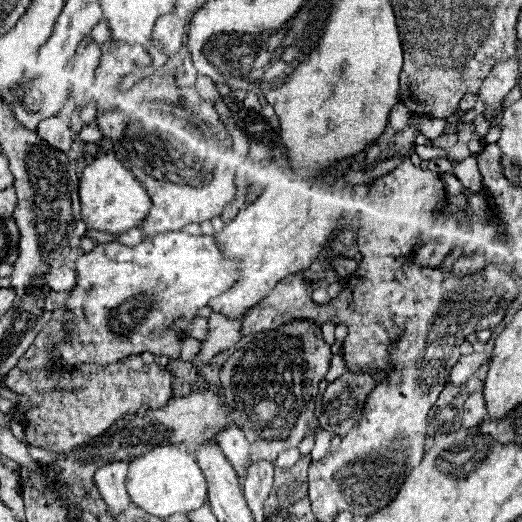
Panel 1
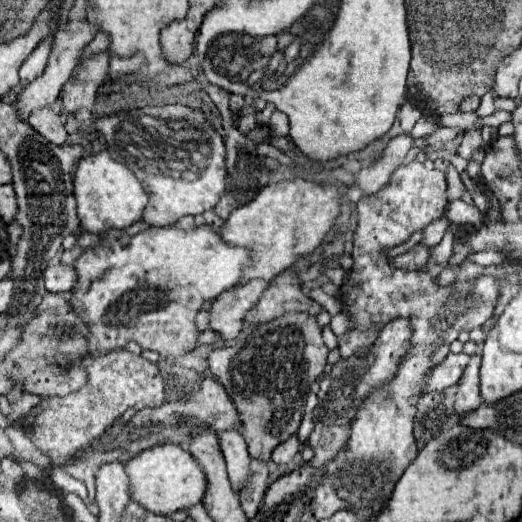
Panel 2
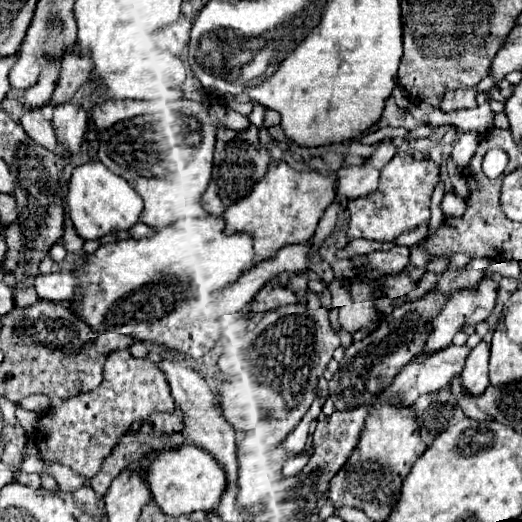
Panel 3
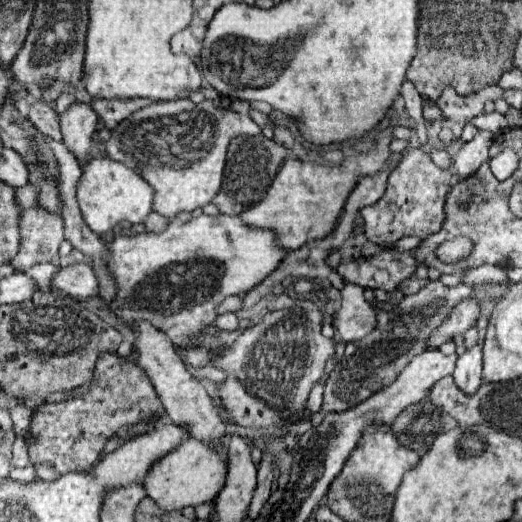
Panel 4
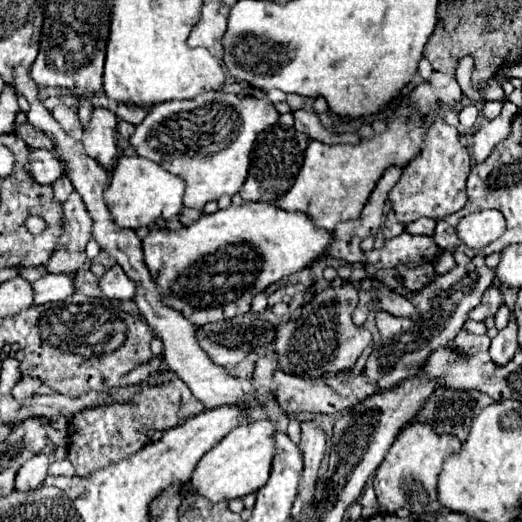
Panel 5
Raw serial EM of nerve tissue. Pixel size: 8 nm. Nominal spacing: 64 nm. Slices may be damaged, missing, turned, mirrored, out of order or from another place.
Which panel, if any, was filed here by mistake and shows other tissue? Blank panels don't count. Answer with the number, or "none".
none

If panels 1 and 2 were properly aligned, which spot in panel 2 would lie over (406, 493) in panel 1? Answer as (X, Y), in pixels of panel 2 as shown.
(400, 491)

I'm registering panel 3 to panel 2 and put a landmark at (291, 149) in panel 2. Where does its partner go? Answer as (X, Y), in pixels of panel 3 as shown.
(280, 145)

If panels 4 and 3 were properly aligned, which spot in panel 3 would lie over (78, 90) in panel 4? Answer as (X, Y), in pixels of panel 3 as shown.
(70, 97)

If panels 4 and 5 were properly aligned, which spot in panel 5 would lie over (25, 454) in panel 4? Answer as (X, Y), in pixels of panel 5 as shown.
(64, 455)

